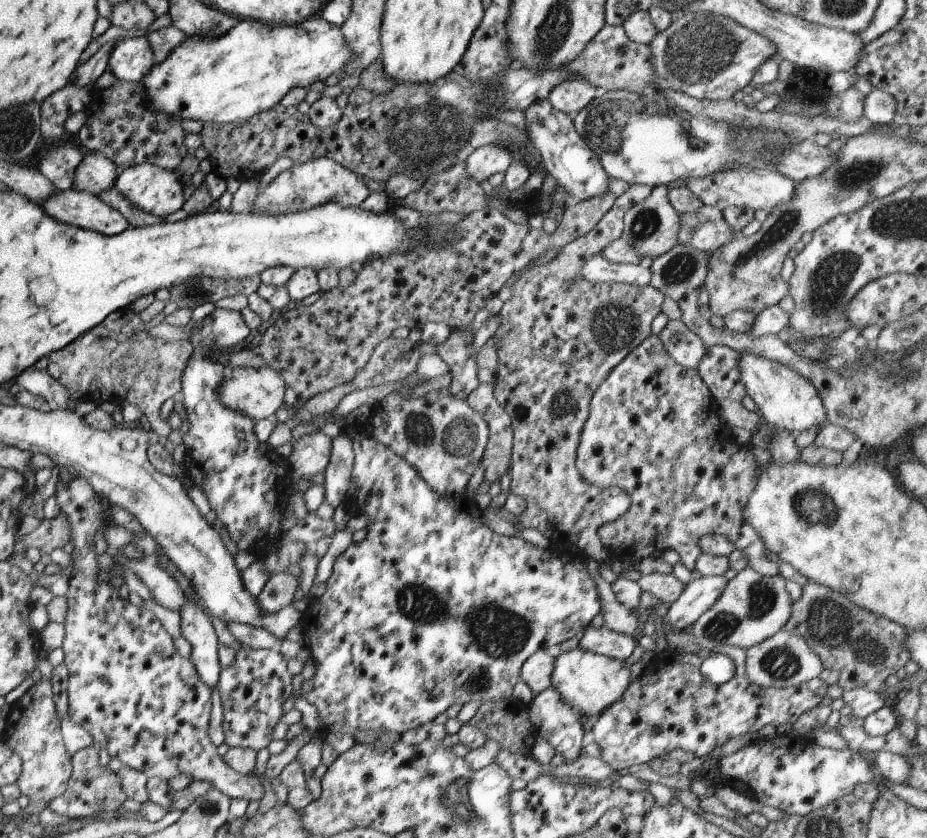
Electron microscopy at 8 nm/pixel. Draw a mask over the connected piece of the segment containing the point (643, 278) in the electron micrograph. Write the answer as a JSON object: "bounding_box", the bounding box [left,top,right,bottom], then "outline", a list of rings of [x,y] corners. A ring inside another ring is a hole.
{"bounding_box":[579,254,651,286],"outline":[[[596,254],[593,258],[589,258],[579,274],[590,283],[623,283],[634,284],[635,286],[647,286],[651,282],[651,270],[646,264],[625,264],[625,263],[610,263],[603,260],[600,254]]]}

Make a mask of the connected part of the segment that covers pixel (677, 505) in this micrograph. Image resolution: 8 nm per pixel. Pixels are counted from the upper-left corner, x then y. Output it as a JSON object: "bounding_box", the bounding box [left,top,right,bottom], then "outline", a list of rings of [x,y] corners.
{"bounding_box":[575,335,778,577],"outline":[[[649,335],[637,348],[634,348],[626,354],[626,357],[615,365],[615,368],[609,372],[607,378],[599,384],[599,388],[595,390],[589,403],[589,414],[583,425],[579,435],[579,444],[577,445],[575,467],[579,472],[583,481],[589,482],[594,486],[603,489],[607,487],[619,486],[621,490],[625,490],[631,498],[629,508],[623,516],[615,519],[615,522],[607,522],[603,526],[599,526],[596,534],[603,545],[603,548],[609,553],[610,558],[617,558],[625,565],[631,567],[634,563],[639,562],[646,556],[661,557],[664,550],[671,548],[677,552],[679,562],[692,571],[694,562],[700,554],[699,538],[705,535],[723,535],[737,550],[742,550],[743,557],[746,560],[746,566],[755,570],[760,575],[770,577],[778,575],[778,562],[769,561],[765,554],[765,546],[759,538],[759,534],[751,528],[747,523],[743,522],[743,506],[747,502],[747,498],[751,496],[751,492],[755,490],[755,478],[757,478],[757,468],[759,465],[755,462],[754,456],[747,445],[737,445],[731,435],[730,428],[720,419],[718,415],[718,407],[713,401],[708,388],[703,384],[699,374],[695,370],[687,370],[679,366],[668,354],[663,350],[658,336]]]}

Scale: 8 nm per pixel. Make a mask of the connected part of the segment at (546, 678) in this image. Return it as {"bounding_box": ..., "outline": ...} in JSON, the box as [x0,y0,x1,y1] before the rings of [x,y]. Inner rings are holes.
{"bounding_box":[519,649,553,696],"outline":[[[544,649],[536,650],[526,658],[519,669],[519,679],[529,687],[533,696],[551,686],[550,676],[553,672],[553,658]]]}

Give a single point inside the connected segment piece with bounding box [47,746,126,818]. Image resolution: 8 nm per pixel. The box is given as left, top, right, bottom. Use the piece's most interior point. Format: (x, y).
(91, 788)

